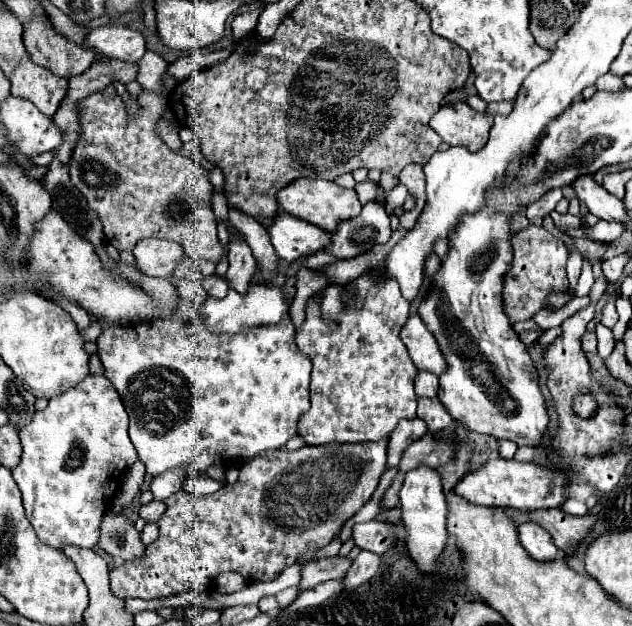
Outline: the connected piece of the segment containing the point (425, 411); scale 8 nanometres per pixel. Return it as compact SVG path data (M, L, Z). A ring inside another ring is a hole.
M438 397L418 399L418 417L426 421L428 431L442 431L454 423L454 419L446 411L446 407L438 401Z

